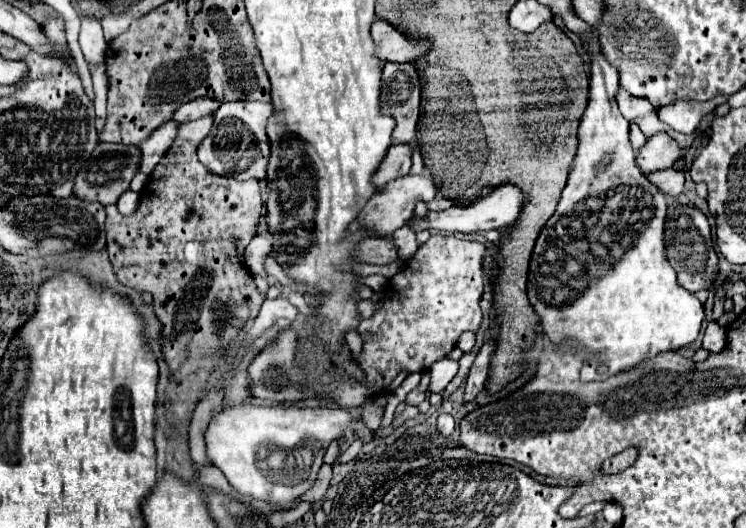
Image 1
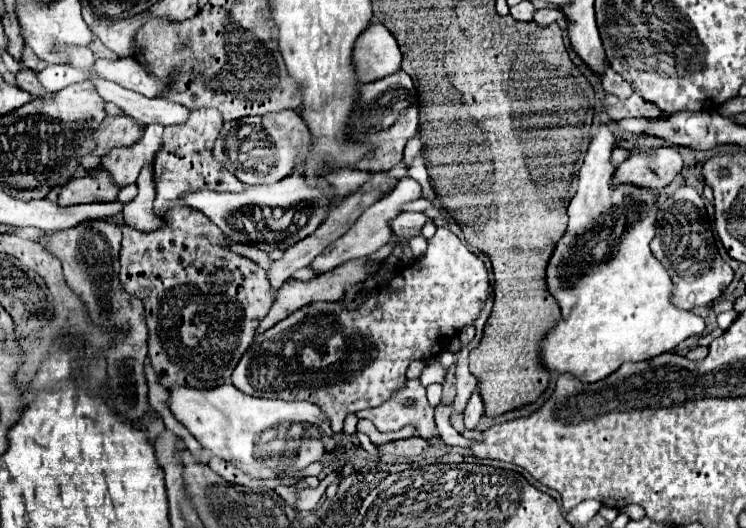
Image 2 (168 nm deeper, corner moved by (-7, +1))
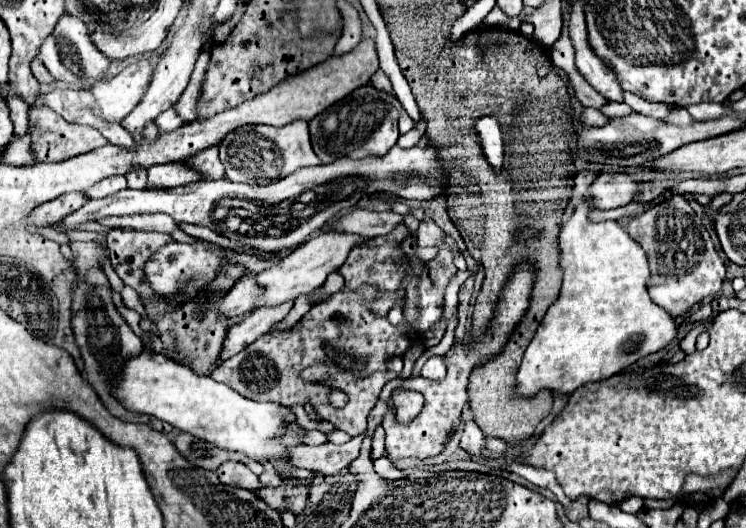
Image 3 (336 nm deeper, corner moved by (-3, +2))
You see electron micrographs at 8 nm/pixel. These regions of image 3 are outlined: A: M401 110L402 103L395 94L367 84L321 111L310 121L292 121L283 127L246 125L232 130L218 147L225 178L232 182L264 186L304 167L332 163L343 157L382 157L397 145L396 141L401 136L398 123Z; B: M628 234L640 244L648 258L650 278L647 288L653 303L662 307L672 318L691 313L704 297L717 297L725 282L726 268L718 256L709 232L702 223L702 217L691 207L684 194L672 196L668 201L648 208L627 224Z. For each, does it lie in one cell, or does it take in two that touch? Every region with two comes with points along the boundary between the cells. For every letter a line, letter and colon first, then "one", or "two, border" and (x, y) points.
A: two, border (307, 121), (309, 141), (313, 152), (321, 163)
B: one

